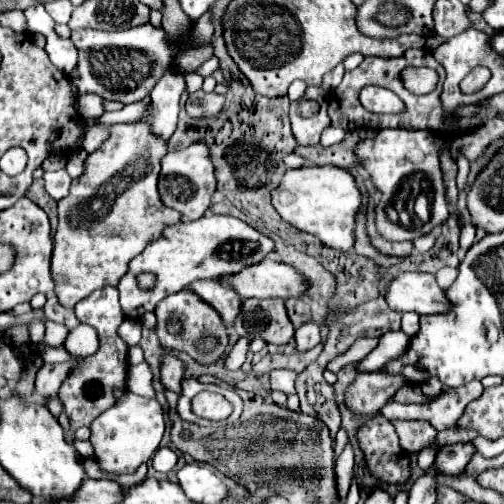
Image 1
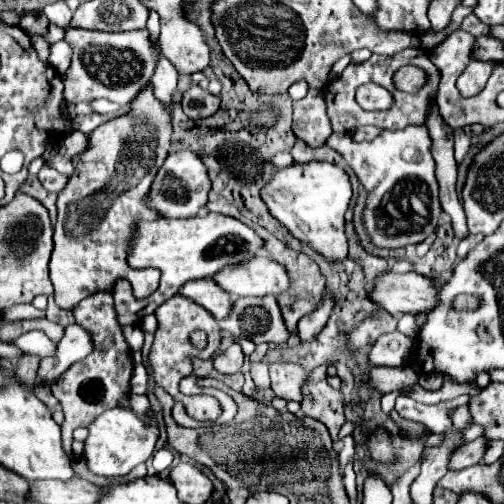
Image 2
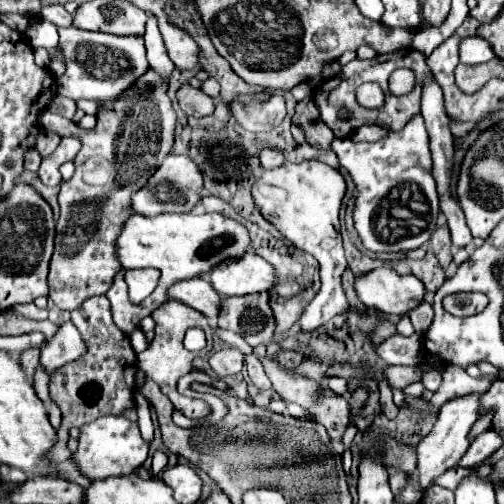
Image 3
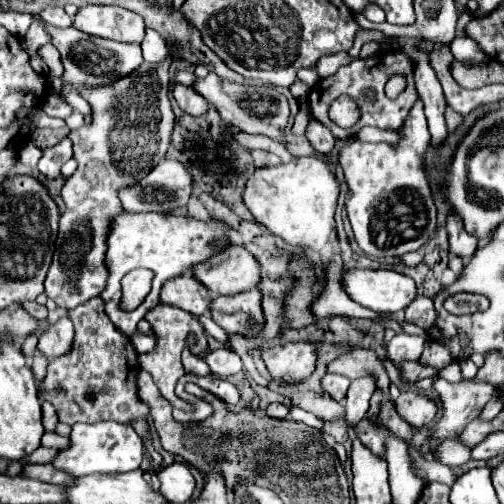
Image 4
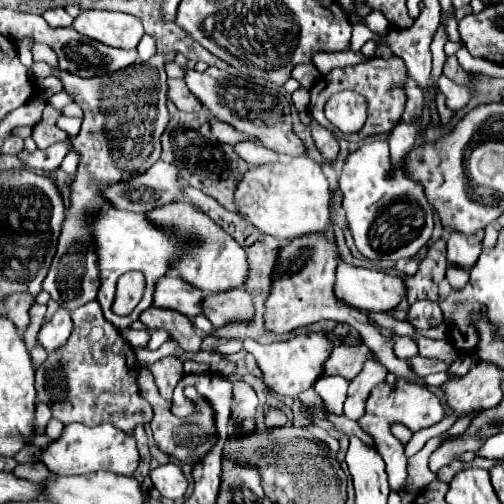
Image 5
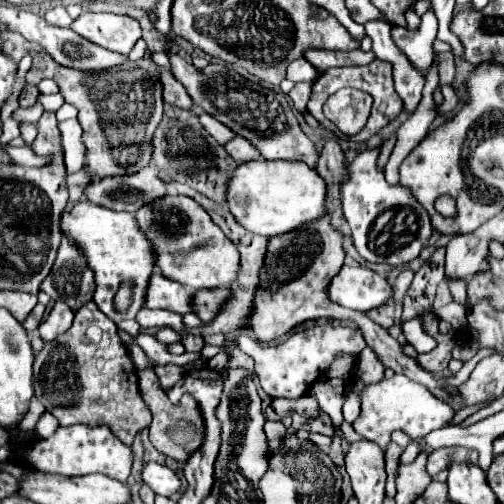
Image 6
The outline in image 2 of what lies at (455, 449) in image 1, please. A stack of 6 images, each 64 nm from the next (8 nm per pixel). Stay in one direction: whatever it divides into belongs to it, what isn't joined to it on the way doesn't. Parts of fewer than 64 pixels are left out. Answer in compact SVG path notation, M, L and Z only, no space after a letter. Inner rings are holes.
M480 436L480 438L476 438L474 442L466 442L464 446L460 446L460 448L452 454L448 468L450 468L450 470L462 470L462 468L480 464L482 458L484 458L484 452L488 450L488 442L490 442L490 440L488 440L486 436Z

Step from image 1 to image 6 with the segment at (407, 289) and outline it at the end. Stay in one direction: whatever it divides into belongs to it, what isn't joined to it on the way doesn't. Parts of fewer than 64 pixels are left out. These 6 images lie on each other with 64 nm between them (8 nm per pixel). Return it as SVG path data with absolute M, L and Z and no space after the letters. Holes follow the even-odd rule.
M344 264L328 286L328 298L344 308L368 312L392 300L392 286L360 264Z

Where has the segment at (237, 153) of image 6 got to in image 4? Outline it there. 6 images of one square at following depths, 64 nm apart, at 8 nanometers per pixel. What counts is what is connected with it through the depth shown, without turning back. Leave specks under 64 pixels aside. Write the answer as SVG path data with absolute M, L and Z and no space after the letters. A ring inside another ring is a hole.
M250 150L250 156L256 164L256 168L262 168L262 166L276 166L280 164L280 158L276 154L270 154L266 150Z

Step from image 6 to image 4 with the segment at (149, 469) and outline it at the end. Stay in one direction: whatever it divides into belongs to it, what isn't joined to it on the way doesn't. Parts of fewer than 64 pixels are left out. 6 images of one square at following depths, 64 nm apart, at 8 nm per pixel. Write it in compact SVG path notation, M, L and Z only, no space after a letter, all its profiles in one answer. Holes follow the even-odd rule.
M174 462L156 472L160 492L172 502L186 502L194 492L194 478L184 462Z

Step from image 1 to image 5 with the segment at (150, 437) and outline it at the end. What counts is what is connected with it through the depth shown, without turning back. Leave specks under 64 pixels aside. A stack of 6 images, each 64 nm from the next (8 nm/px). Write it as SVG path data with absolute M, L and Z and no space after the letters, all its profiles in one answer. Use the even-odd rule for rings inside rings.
M68 424L64 426L58 440L50 442L42 454L40 462L52 474L90 474L98 470L116 472L120 476L132 476L138 466L138 448L134 436L126 436L124 432L116 430L112 424L100 426L86 426L86 424Z

